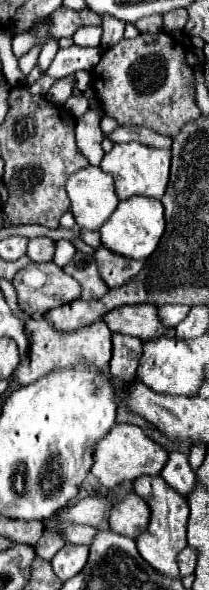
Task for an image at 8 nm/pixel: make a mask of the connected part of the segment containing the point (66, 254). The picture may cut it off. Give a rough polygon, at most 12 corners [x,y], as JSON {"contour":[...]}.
{"contour":[[66,239],[56,241],[54,263],[70,263],[76,247]]}

